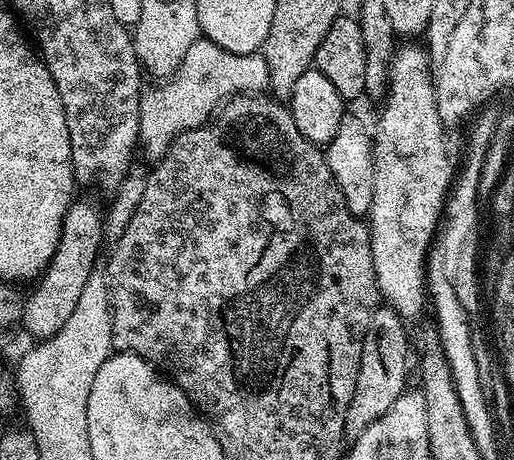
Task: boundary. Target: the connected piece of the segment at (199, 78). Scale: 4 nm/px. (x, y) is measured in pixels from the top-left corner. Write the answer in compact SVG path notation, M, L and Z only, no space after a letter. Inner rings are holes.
M204 37L188 48L178 70L155 90L147 89L140 104L138 145L150 160L166 155L176 136L204 125L227 98L235 94L258 92L267 85L268 64L261 53L237 54L220 48Z

